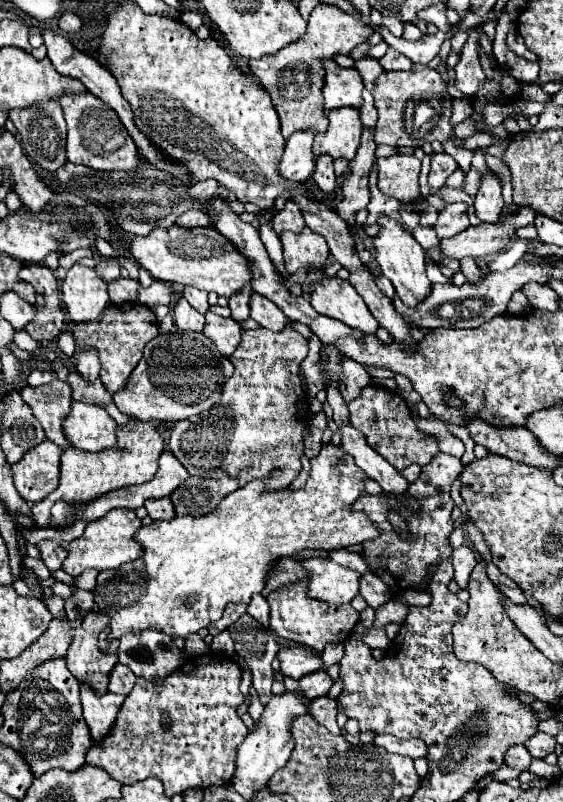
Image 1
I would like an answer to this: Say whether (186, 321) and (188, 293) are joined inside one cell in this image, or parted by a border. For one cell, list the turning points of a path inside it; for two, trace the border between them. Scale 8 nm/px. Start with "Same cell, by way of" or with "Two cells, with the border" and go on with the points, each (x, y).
Two cells, with the border (182, 296), (185, 297), (185, 299), (187, 299), (187, 301), (192, 305), (192, 308), (197, 309), (199, 313), (202, 313), (205, 316)

